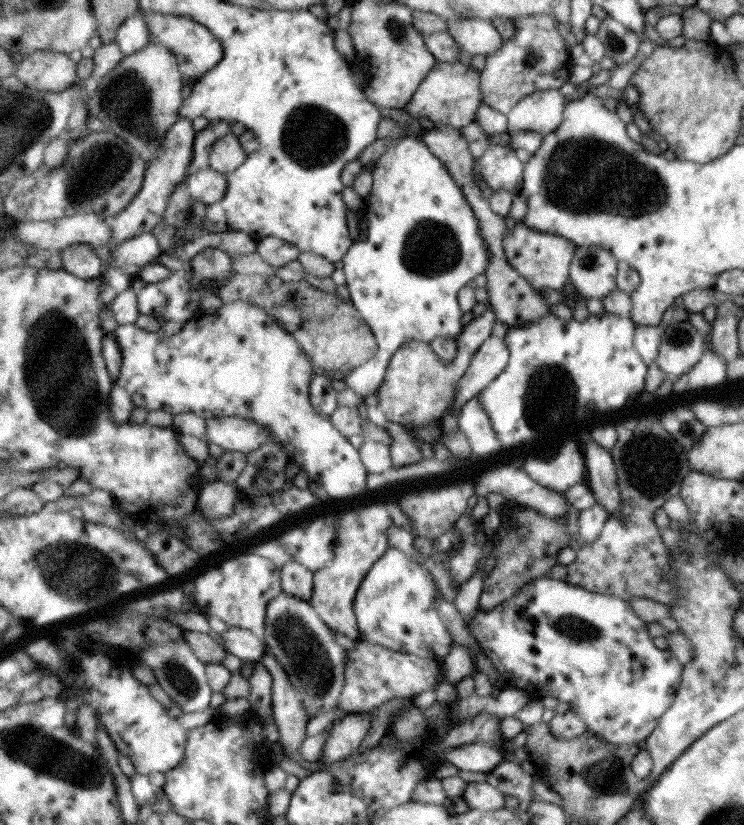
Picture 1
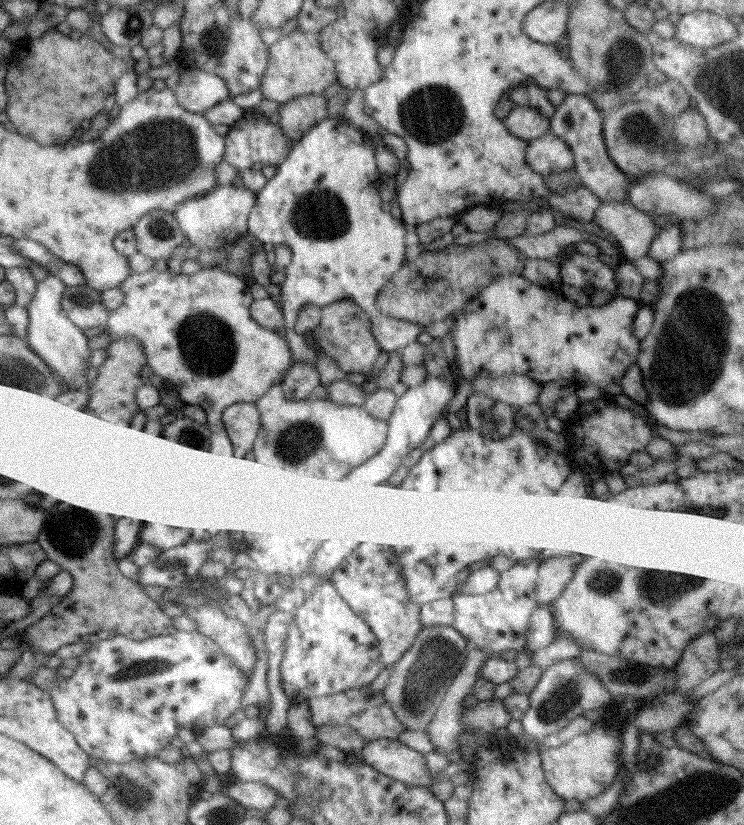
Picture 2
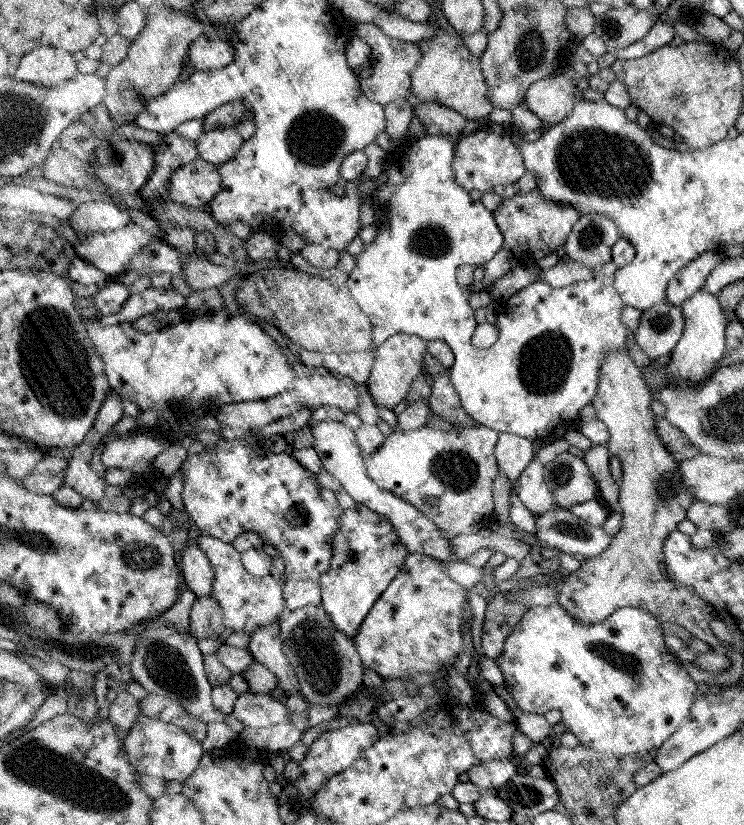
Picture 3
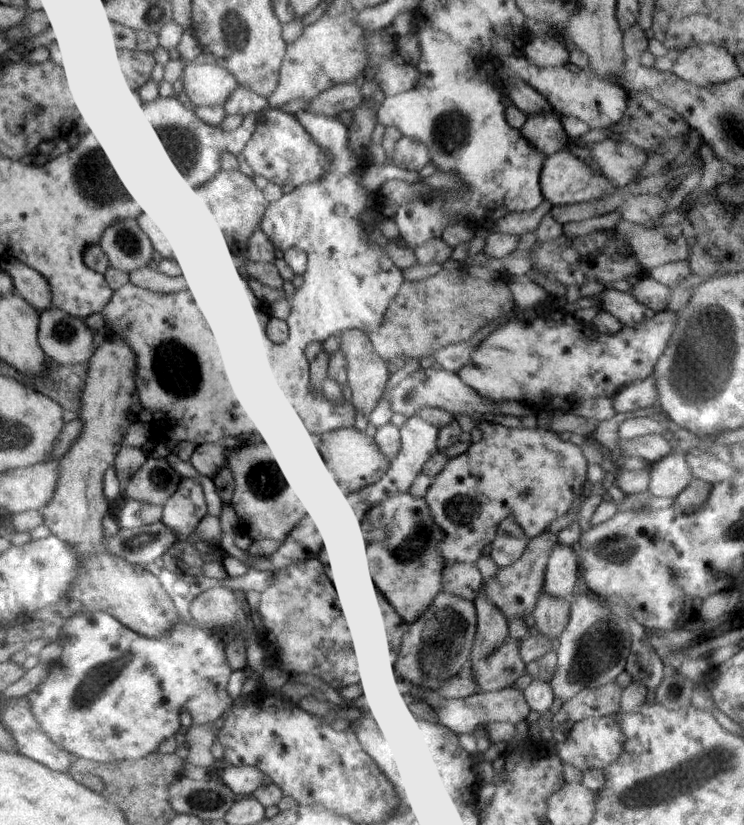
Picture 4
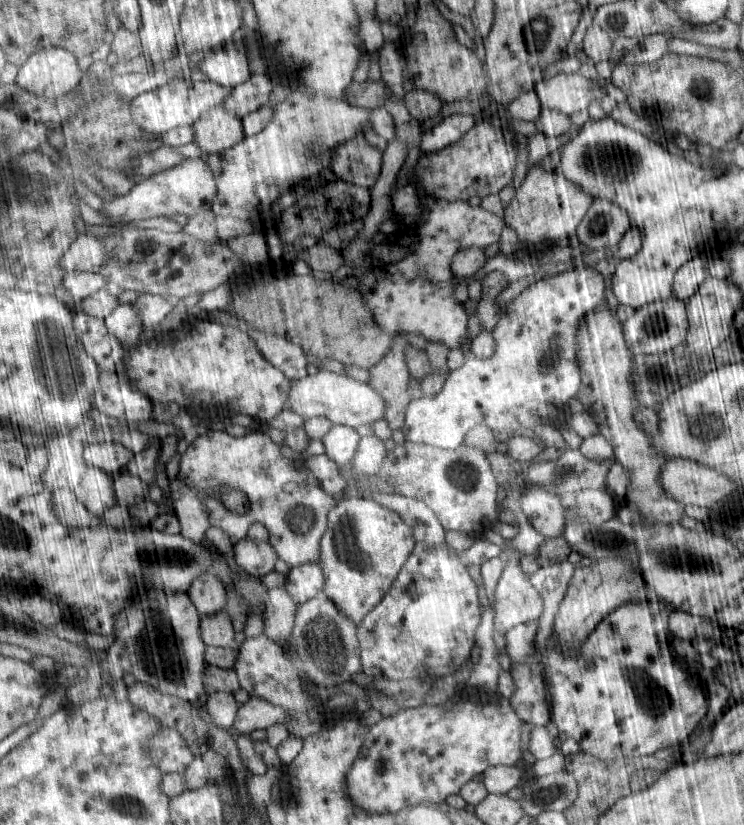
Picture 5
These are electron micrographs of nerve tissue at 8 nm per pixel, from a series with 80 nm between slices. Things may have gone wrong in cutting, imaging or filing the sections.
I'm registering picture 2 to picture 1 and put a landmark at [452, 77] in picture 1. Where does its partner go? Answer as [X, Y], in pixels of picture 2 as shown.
[296, 54]

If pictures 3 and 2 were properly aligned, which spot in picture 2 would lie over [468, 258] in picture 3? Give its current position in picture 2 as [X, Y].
[279, 237]

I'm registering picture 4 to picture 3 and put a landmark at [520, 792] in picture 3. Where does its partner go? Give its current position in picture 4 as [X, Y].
[218, 794]

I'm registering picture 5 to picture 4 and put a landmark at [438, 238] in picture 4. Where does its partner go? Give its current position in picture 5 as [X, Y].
[317, 243]

